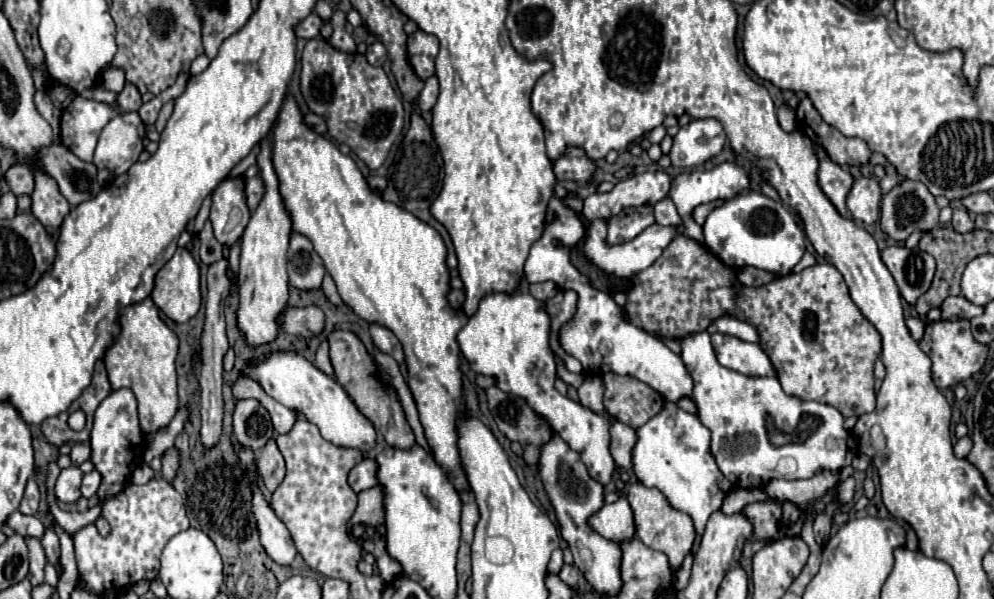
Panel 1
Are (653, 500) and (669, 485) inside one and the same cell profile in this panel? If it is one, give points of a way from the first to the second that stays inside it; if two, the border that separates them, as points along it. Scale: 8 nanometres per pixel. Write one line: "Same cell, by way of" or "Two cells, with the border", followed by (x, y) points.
Two cells, with the border (633, 480), (639, 481), (649, 488), (658, 488), (675, 510), (688, 514), (692, 518), (696, 535)

